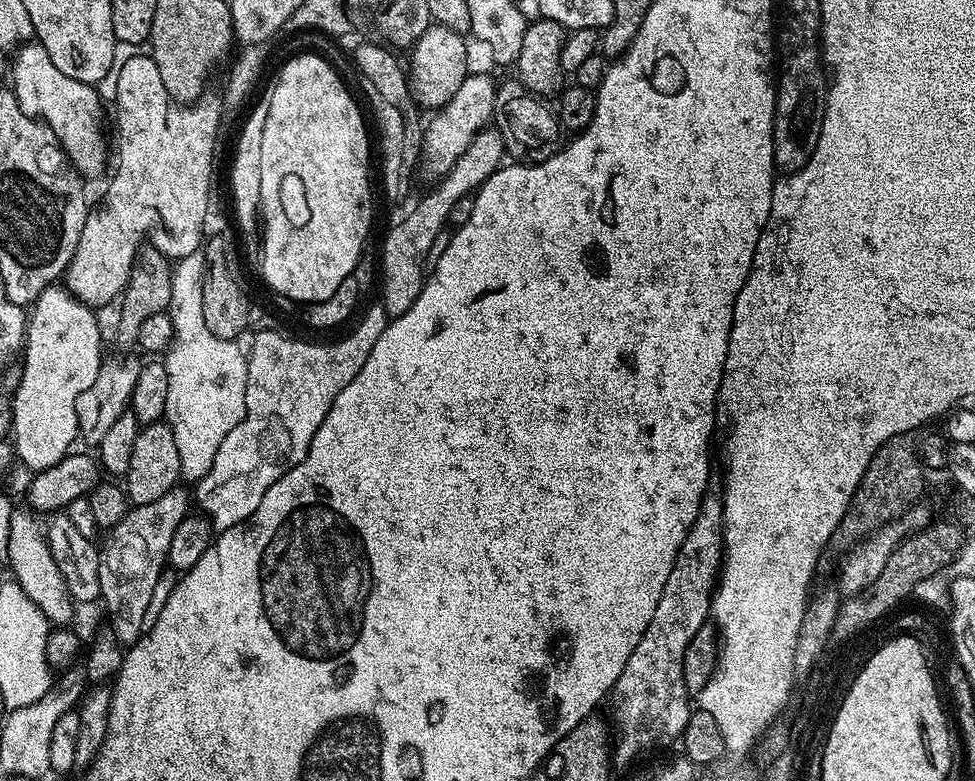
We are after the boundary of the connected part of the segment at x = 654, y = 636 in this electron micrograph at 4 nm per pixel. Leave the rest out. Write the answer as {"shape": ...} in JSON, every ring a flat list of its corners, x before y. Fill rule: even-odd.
{"shape":[[705,495,694,526,682,542,678,558,666,578,664,593,658,598,658,610,654,610,646,634,642,634,616,683,611,697,616,707,612,712,616,732,614,728,614,743,610,748,613,765,632,764,651,748,660,748,671,740,679,741,686,722,692,717,694,708,688,705,690,693,684,684,684,659,694,634,709,623,712,593,724,562,724,506,719,495,712,495]]}

